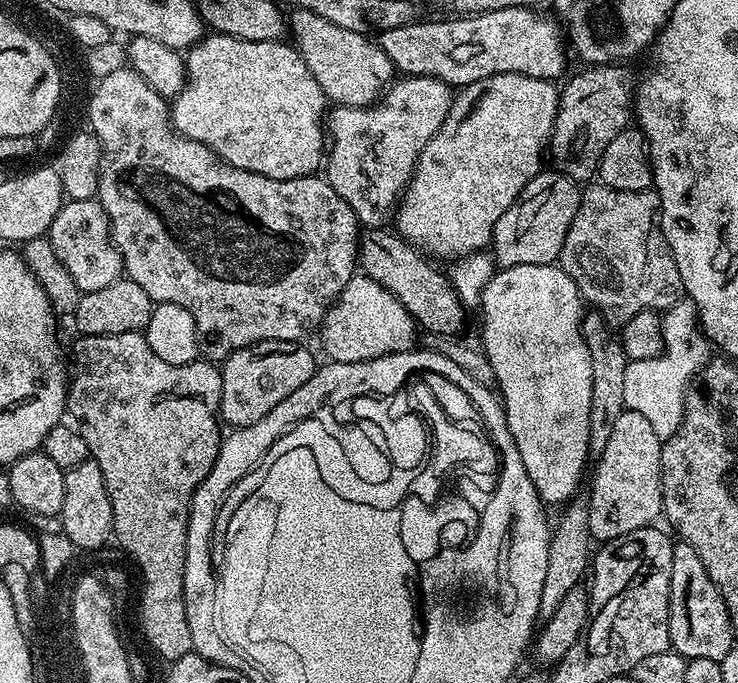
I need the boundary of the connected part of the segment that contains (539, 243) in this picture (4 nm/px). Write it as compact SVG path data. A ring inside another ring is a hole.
M542 170L536 175L494 226L490 252L495 263L500 268L556 264L570 222L574 222L574 214L578 214L581 191L581 185L564 172Z

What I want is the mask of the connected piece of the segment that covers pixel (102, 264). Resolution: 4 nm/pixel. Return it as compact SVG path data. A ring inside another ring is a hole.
M68 200L58 210L46 235L50 246L54 246L54 254L58 254L58 262L70 270L70 278L74 278L81 293L102 290L102 286L121 279L124 263L112 240L108 215L99 200Z

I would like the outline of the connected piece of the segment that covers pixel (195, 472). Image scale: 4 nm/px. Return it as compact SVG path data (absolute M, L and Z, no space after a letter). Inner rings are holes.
M143 331L127 332L126 334L106 334L105 336L81 335L80 341L72 348L72 356L76 359L76 369L71 369L70 383L68 384L68 402L66 412L73 416L75 427L86 438L88 454L102 470L102 478L106 482L106 490L110 494L112 507L112 530L115 543L120 543L130 555L136 559L140 572L144 575L144 589L140 592L140 628L144 631L144 640L167 662L175 662L178 658L192 652L190 642L190 626L186 626L186 602L182 590L182 574L186 562L186 534L188 533L188 515L194 494L198 486L210 474L214 462L218 458L220 441L222 439L222 421L220 419L220 403L222 402L222 374L215 363L203 358L182 366L170 366L170 362L162 362L154 350L150 350L148 340Z

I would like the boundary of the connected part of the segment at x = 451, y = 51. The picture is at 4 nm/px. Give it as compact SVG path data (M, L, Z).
M507 8L479 12L476 16L448 18L452 20L421 19L415 24L394 26L394 30L379 33L378 43L397 73L433 76L449 86L473 84L494 74L511 72L556 82L565 75L564 63L569 53L562 39L561 25L540 11Z

